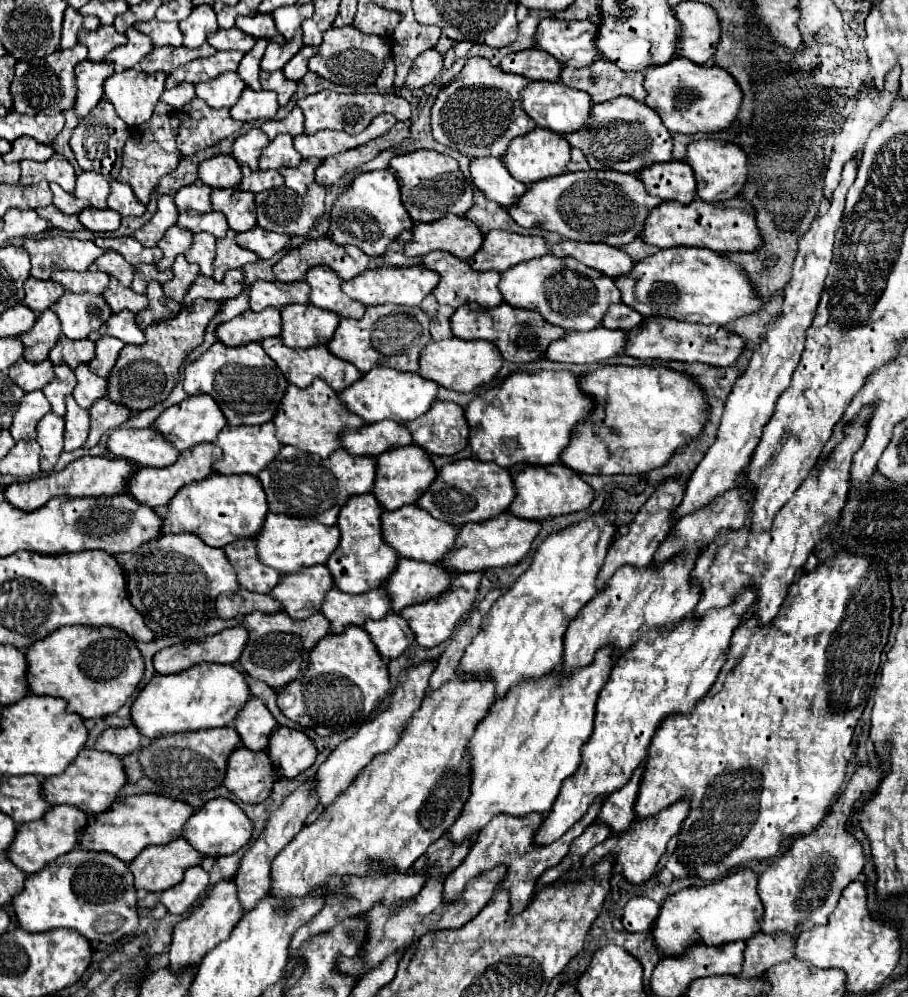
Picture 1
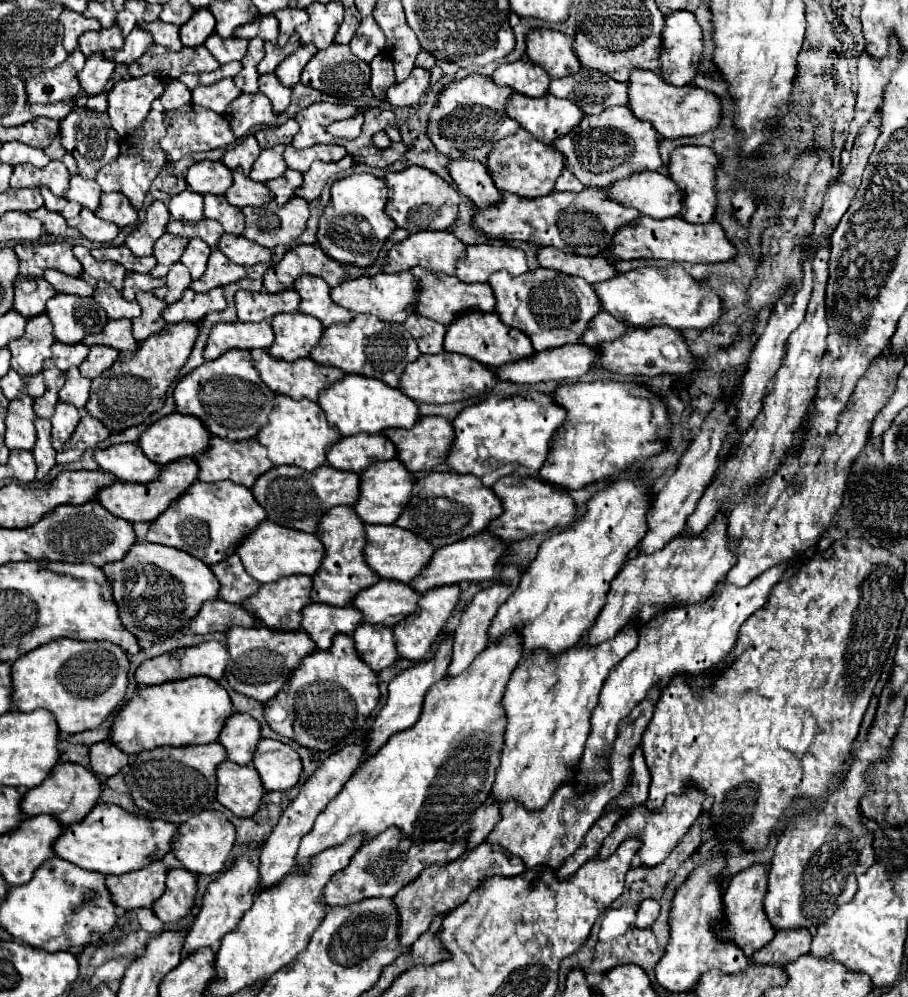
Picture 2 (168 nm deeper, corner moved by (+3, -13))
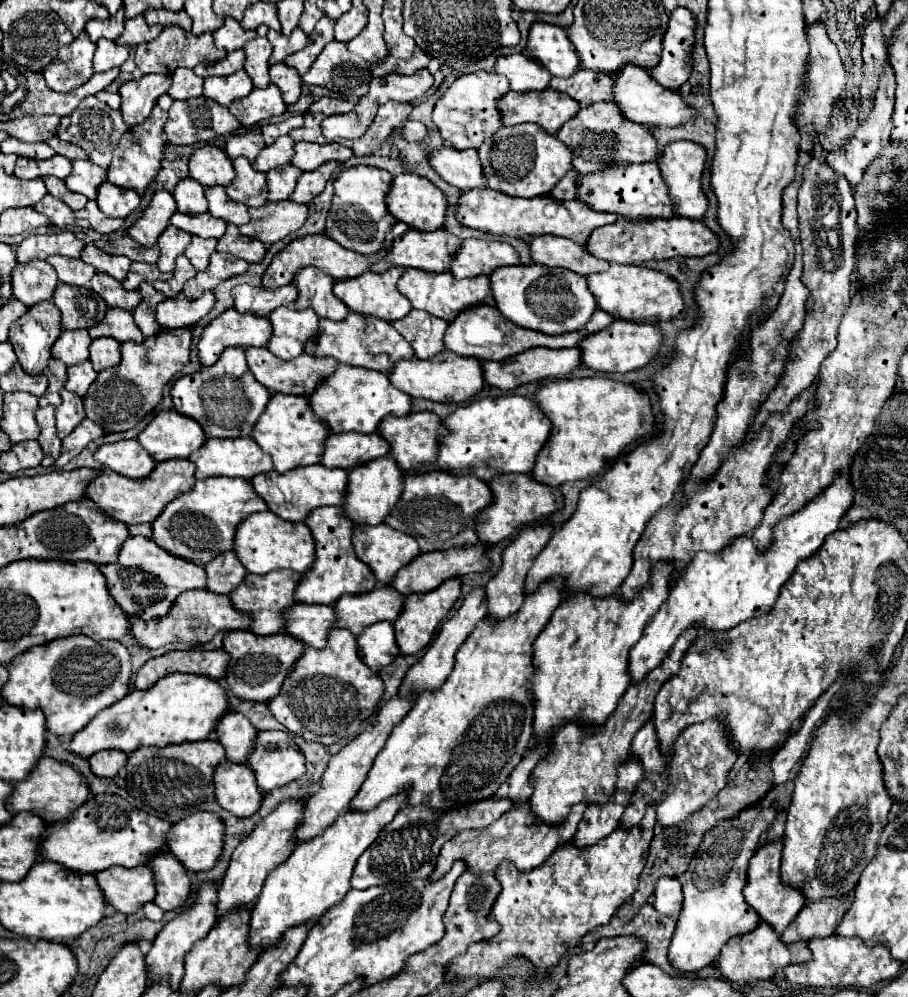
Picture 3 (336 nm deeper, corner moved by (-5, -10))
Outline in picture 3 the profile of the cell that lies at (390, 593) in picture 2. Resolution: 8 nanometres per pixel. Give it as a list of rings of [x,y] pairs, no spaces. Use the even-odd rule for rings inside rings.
[[[379,586],[365,596],[341,596],[333,606],[333,626],[347,628],[355,636],[359,636],[367,626],[375,622],[393,622],[397,618],[397,612],[401,612],[403,600],[405,598],[397,594],[397,590],[393,590],[391,586]]]

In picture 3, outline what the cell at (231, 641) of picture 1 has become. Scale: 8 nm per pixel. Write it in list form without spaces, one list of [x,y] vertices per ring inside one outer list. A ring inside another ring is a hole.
[[[213,650],[213,652],[167,652],[159,658],[153,658],[145,662],[135,676],[133,686],[137,690],[147,690],[151,688],[159,678],[169,676],[173,672],[189,672],[189,674],[199,674],[207,676],[211,680],[221,680],[225,676],[229,664],[229,654],[223,650]]]

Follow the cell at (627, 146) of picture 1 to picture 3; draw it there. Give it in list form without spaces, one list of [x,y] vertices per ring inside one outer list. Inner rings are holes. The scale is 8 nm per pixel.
[[[601,100],[581,108],[569,122],[565,122],[565,126],[561,126],[557,138],[565,142],[565,146],[573,152],[573,166],[581,174],[597,172],[605,164],[641,164],[657,160],[657,142],[649,130],[641,124],[625,120],[613,102]]]

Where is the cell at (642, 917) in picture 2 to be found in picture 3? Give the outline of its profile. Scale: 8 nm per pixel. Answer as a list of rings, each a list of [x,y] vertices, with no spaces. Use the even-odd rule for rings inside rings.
[[[659,878],[655,884],[655,908],[661,914],[675,916],[681,912],[683,906],[683,892],[677,878]]]

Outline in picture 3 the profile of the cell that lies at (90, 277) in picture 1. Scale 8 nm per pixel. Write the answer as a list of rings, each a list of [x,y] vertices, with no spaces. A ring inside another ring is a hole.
[[[49,256],[47,262],[55,268],[57,278],[65,284],[73,286],[87,286],[89,280],[95,274],[95,268],[91,264],[85,264],[79,258],[65,258],[65,256]]]

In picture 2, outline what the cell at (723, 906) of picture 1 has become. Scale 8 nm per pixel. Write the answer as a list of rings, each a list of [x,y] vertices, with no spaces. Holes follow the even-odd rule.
[[[753,865],[735,875],[729,881],[727,889],[723,891],[723,919],[719,925],[713,925],[713,933],[719,941],[731,941],[743,949],[749,957],[763,945],[773,939],[773,927],[769,927],[769,919],[765,919],[765,911],[761,907],[761,899],[765,897],[765,883],[767,883],[767,869],[763,865]]]

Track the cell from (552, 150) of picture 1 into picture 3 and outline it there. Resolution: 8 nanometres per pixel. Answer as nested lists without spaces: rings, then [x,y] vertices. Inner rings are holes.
[[[537,124],[501,128],[493,138],[481,144],[479,160],[483,166],[483,176],[487,178],[487,188],[519,198],[549,194],[557,180],[561,180],[573,168],[569,148],[557,136],[547,134]]]

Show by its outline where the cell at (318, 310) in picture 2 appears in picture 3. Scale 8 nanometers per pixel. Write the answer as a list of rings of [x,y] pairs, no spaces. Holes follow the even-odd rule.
[[[301,268],[293,276],[293,284],[299,290],[295,310],[313,308],[319,318],[329,320],[343,320],[349,314],[345,304],[333,296],[333,280],[325,272],[317,268]]]

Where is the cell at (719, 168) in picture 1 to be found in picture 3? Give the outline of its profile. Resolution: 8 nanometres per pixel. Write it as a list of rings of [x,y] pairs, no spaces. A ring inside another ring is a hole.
[[[675,140],[665,146],[663,156],[659,158],[659,168],[665,178],[665,184],[669,188],[669,196],[673,202],[673,212],[683,218],[691,220],[703,220],[705,208],[707,208],[707,198],[701,190],[701,174],[705,166],[705,148],[701,148],[697,142],[689,140]]]

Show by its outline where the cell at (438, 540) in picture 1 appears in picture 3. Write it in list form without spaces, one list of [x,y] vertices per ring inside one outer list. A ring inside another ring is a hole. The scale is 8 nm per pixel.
[[[387,524],[355,526],[353,550],[359,560],[369,564],[381,584],[389,584],[397,570],[419,554],[417,542],[411,536],[405,536],[405,532],[397,532]]]

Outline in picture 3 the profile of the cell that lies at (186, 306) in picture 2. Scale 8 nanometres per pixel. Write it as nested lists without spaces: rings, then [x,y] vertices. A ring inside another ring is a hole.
[[[205,292],[197,300],[189,300],[183,294],[177,294],[175,298],[169,298],[155,308],[155,320],[161,328],[189,328],[195,322],[199,322],[215,304],[215,296],[211,292]]]

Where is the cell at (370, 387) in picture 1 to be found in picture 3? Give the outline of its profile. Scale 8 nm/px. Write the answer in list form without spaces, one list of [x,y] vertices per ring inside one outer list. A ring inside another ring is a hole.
[[[339,364],[337,372],[325,380],[325,384],[317,386],[317,392],[309,398],[313,412],[319,420],[327,424],[331,432],[377,432],[379,422],[393,414],[393,416],[405,416],[411,412],[411,396],[397,390],[387,374],[381,372],[369,372],[367,368],[353,368]]]

